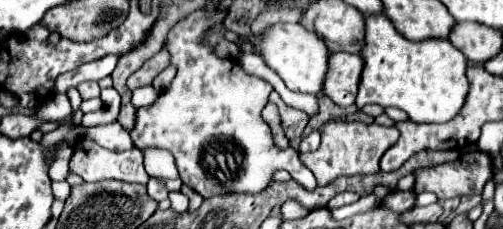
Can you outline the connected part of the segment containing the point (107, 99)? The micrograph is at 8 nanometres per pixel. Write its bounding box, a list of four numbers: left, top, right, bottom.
[82,89,120,127]

